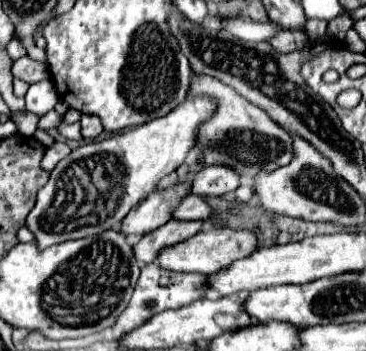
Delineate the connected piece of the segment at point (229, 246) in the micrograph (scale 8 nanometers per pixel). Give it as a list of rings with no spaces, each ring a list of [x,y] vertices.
[[[213,226],[213,228],[197,232],[195,236],[183,240],[179,244],[163,248],[159,252],[159,256],[157,256],[157,264],[163,266],[165,270],[197,272],[197,274],[209,276],[209,274],[213,274],[213,272],[229,266],[233,260],[245,258],[245,254],[251,254],[255,250],[255,244],[257,244],[255,234],[249,232],[249,230],[231,230],[231,228]]]

